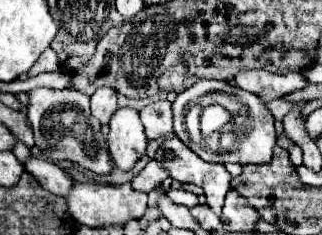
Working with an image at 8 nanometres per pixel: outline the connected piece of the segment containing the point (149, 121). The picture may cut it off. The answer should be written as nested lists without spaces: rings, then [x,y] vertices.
[[[167,99],[149,103],[145,109],[141,109],[141,121],[149,139],[171,135],[173,133],[171,103]]]

